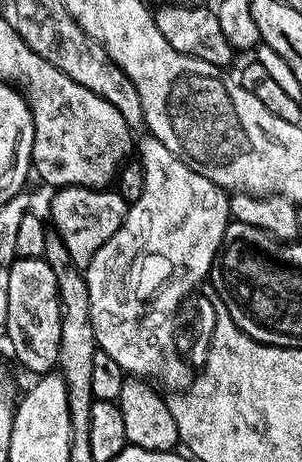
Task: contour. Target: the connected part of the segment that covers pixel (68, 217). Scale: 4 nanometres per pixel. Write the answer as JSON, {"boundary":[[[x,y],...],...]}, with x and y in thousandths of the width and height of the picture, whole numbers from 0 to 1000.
{"boundary":[[[212,403],[172,420],[182,422],[169,429],[166,487],[215,528],[215,545],[228,545],[238,578],[285,580],[308,563],[308,554],[321,554],[331,537],[387,502],[387,494],[401,494],[427,442],[368,407]]]}

